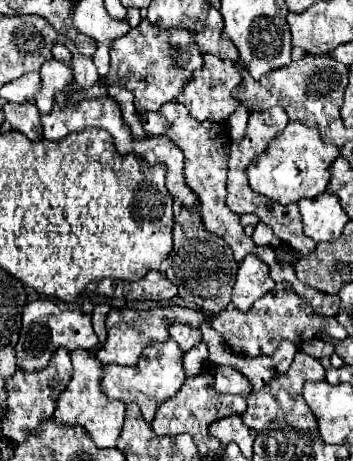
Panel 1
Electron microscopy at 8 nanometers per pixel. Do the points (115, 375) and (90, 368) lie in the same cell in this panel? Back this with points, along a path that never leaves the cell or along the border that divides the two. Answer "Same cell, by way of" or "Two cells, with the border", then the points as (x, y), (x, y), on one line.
Two cells, with the border (102, 365), (102, 378), (100, 381), (101, 392), (105, 396), (107, 396), (108, 399), (123, 401), (126, 405)

